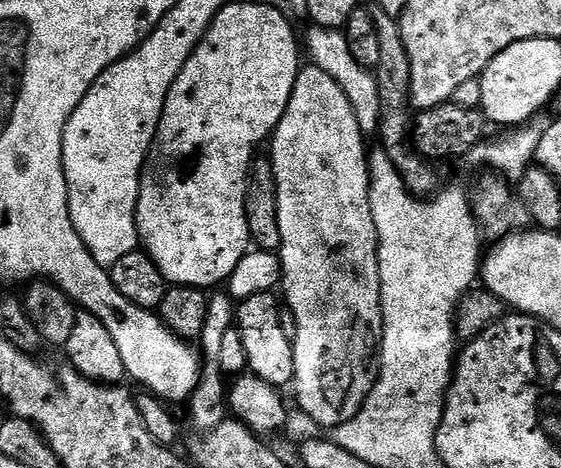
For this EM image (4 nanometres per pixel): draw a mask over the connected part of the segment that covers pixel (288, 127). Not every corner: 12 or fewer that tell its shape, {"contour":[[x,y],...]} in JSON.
{"contour":[[302,65],[271,135],[296,405],[347,424],[381,365],[369,150]]}

